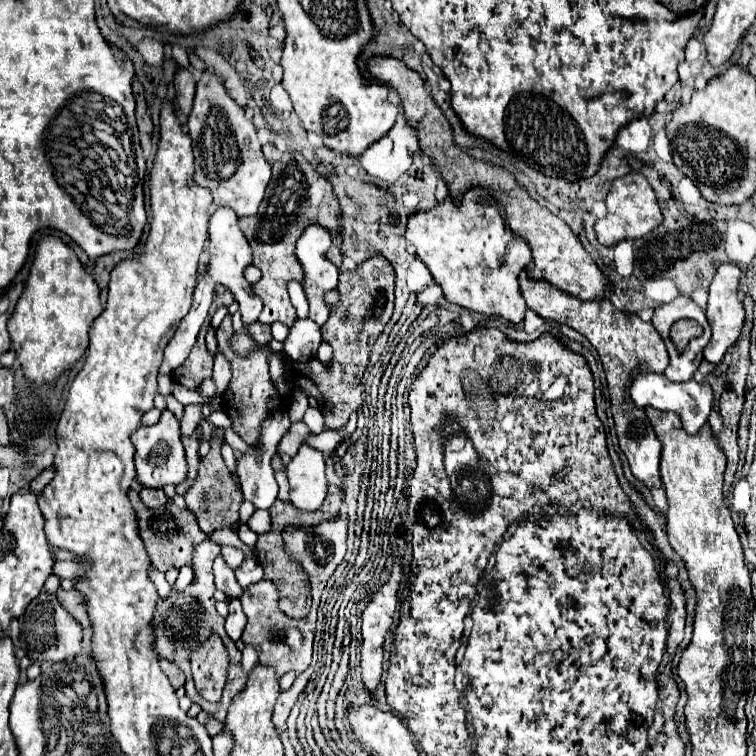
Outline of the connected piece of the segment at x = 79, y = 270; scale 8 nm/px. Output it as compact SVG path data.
M40 236L26 288L8 320L12 348L18 354L26 378L42 384L68 370L88 348L88 330L102 312L100 286L84 270L76 252L58 236Z

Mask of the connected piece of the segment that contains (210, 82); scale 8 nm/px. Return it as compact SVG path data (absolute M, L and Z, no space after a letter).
M204 70L202 78L196 82L194 106L186 126L192 136L196 156L196 182L212 190L218 206L232 206L238 216L256 214L258 202L264 198L268 178L272 176L272 164L262 154L252 120L248 120L244 108L228 96L216 72Z

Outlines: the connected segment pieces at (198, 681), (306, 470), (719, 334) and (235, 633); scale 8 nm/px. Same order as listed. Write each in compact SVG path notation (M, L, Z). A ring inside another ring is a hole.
M210 634L210 638L200 644L198 652L190 656L192 660L192 676L196 690L208 702L218 702L228 676L228 652L220 640L220 636Z
M302 444L286 466L286 474L290 480L290 502L302 510L316 510L328 488L324 454L308 444Z
M722 264L710 284L710 298L708 298L708 306L706 306L706 318L710 322L712 328L712 338L708 342L708 346L704 348L704 360L708 360L710 364L720 364L722 356L726 354L726 350L730 346L736 344L742 326L744 326L744 306L738 298L738 278L740 278L740 268L734 264Z
M230 596L230 614L226 618L226 632L228 632L228 636L232 640L238 640L242 636L244 624L246 624L246 616L242 612L240 600L236 596Z

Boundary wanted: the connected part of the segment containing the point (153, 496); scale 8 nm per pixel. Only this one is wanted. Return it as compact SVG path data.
M144 488L144 490L140 490L140 498L142 498L142 502L144 502L148 508L160 508L160 506L164 506L164 504L168 502L164 490L160 490L160 488L158 488L158 490Z

